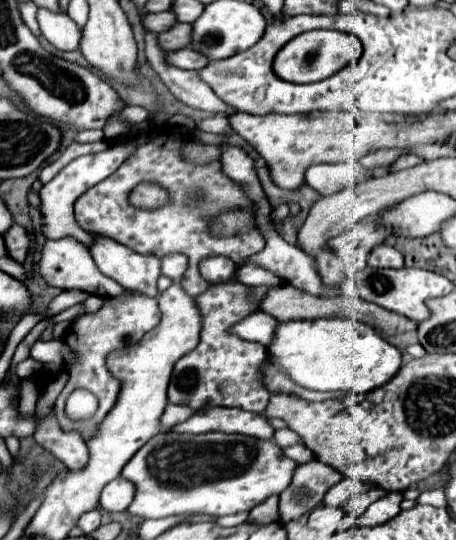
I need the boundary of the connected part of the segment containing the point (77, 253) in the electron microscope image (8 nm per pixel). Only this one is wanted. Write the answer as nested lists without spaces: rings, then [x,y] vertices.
[[[75,237],[47,239],[43,245],[43,251],[41,251],[41,259],[39,259],[39,273],[47,281],[47,285],[53,285],[59,289],[77,289],[77,291],[85,291],[85,293],[91,293],[97,297],[117,297],[117,295],[123,295],[123,291],[125,291],[117,281],[113,281],[111,277],[105,277],[97,269],[95,261],[89,253],[89,247],[79,245],[79,241]]]

